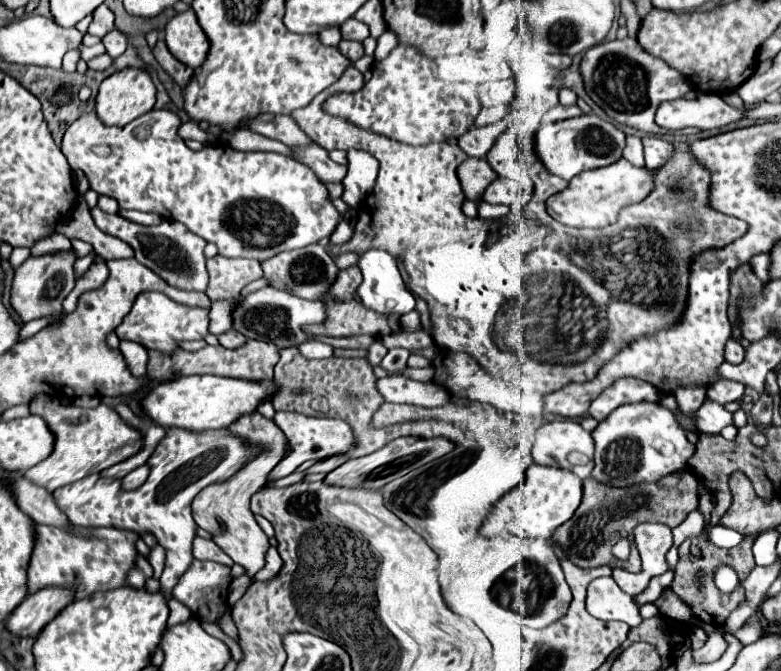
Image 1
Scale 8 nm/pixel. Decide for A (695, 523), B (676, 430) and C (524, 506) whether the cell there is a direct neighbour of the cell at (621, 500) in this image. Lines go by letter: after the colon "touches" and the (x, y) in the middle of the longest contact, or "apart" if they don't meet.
A: touches (685, 517)
B: touches (622, 486)
C: touches (575, 511)

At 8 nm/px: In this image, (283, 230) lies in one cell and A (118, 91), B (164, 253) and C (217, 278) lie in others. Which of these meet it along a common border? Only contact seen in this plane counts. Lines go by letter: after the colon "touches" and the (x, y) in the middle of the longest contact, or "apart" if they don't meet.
A: touches (117, 125)
B: touches (188, 228)
C: touches (240, 257)

